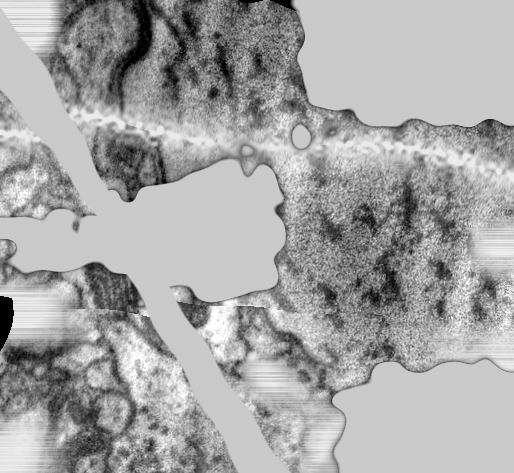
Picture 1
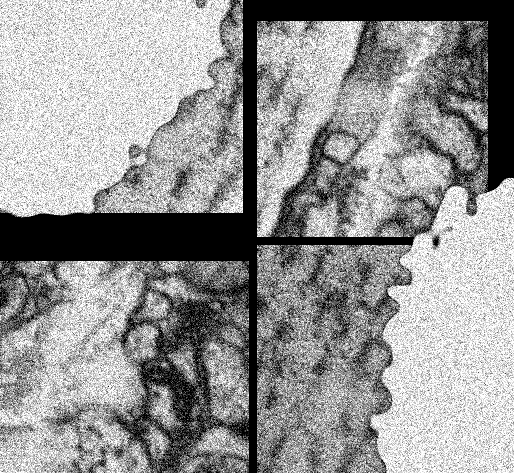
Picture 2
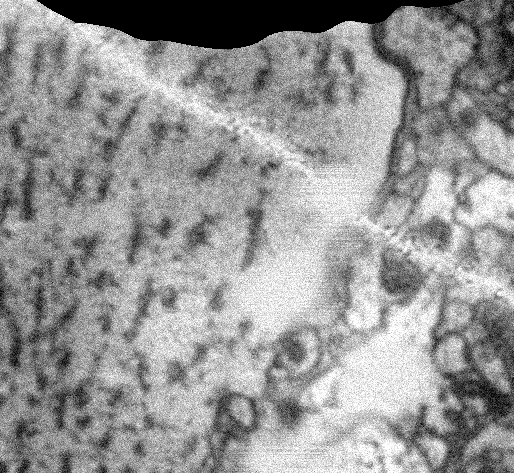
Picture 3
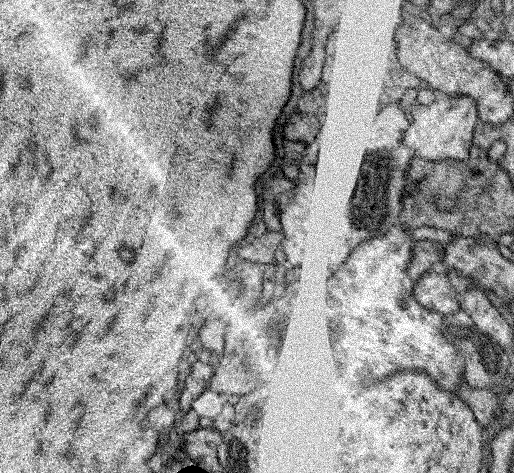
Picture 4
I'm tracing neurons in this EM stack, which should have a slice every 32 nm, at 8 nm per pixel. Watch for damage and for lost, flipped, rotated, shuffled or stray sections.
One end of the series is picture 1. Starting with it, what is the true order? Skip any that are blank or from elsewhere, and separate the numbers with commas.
1, 2, 3, 4

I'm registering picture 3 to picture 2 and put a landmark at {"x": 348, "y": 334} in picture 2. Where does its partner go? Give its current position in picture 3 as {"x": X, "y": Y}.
{"x": 92, "y": 419}

